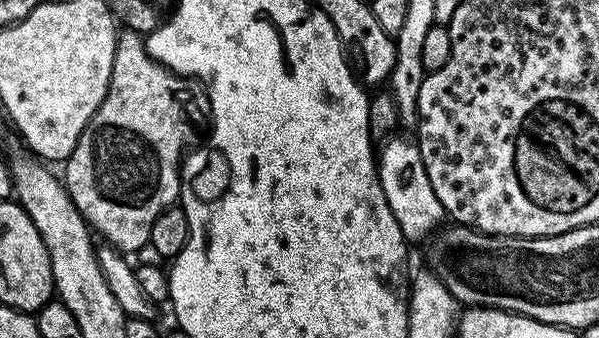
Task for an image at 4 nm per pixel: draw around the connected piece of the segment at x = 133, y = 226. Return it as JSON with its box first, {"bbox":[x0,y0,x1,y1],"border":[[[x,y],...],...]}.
{"bbox":[63,28,186,255],"border":[[[126,28],[118,32],[117,42],[115,43],[115,63],[111,67],[111,83],[99,111],[87,123],[83,135],[79,135],[79,143],[75,143],[75,151],[69,156],[69,160],[64,162],[65,177],[63,173],[63,184],[69,190],[69,197],[75,203],[75,207],[85,216],[86,221],[98,234],[105,236],[104,240],[115,249],[120,249],[126,255],[133,255],[136,249],[145,249],[149,243],[151,227],[155,219],[164,209],[170,208],[180,198],[181,195],[181,166],[183,164],[183,154],[185,149],[185,109],[181,106],[184,99],[186,78],[172,73],[164,65],[160,65],[151,54],[145,50],[145,37],[135,30]]]}

